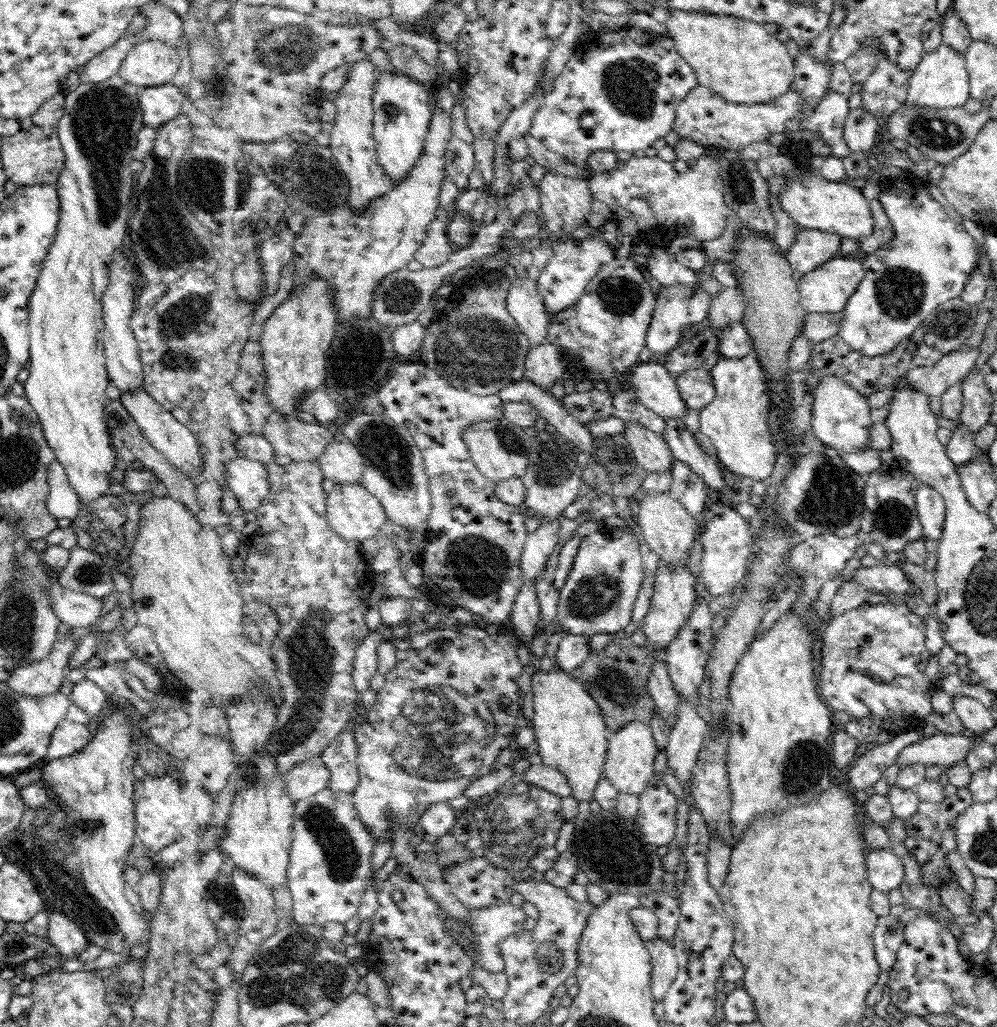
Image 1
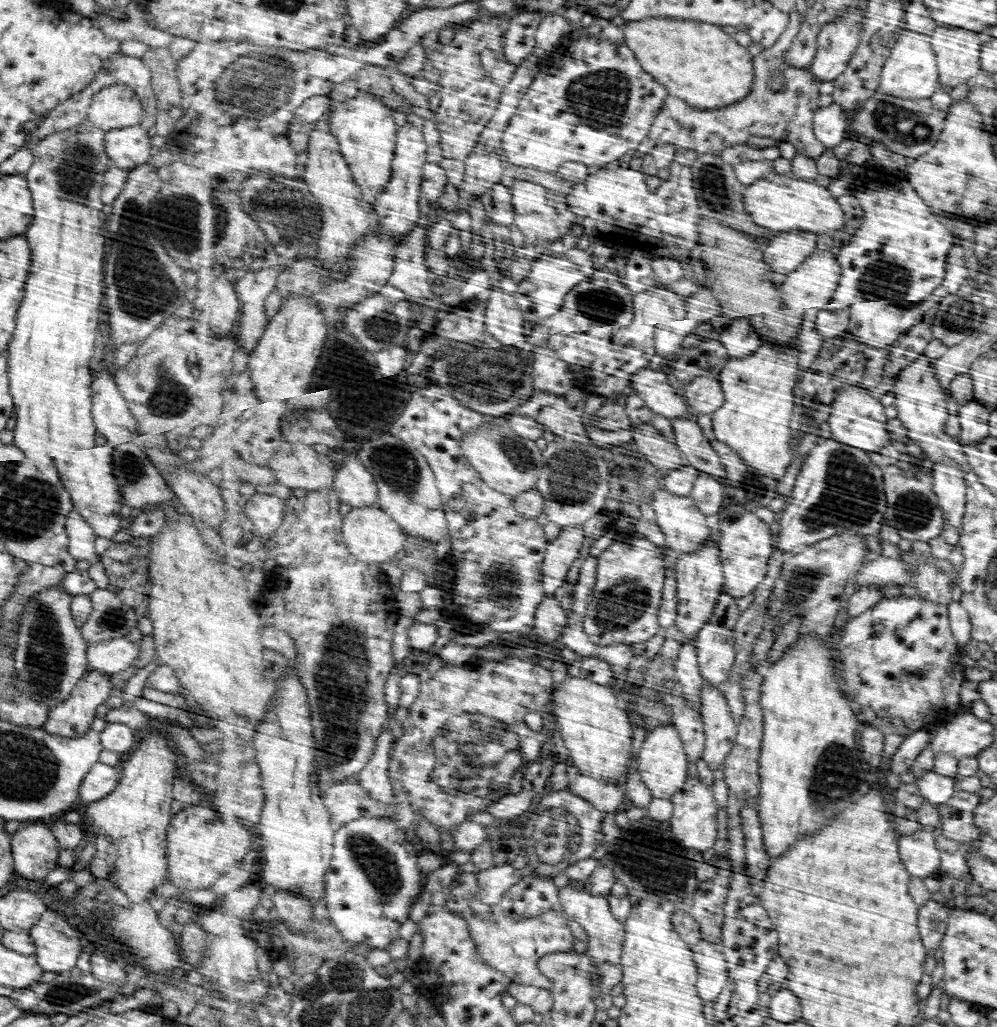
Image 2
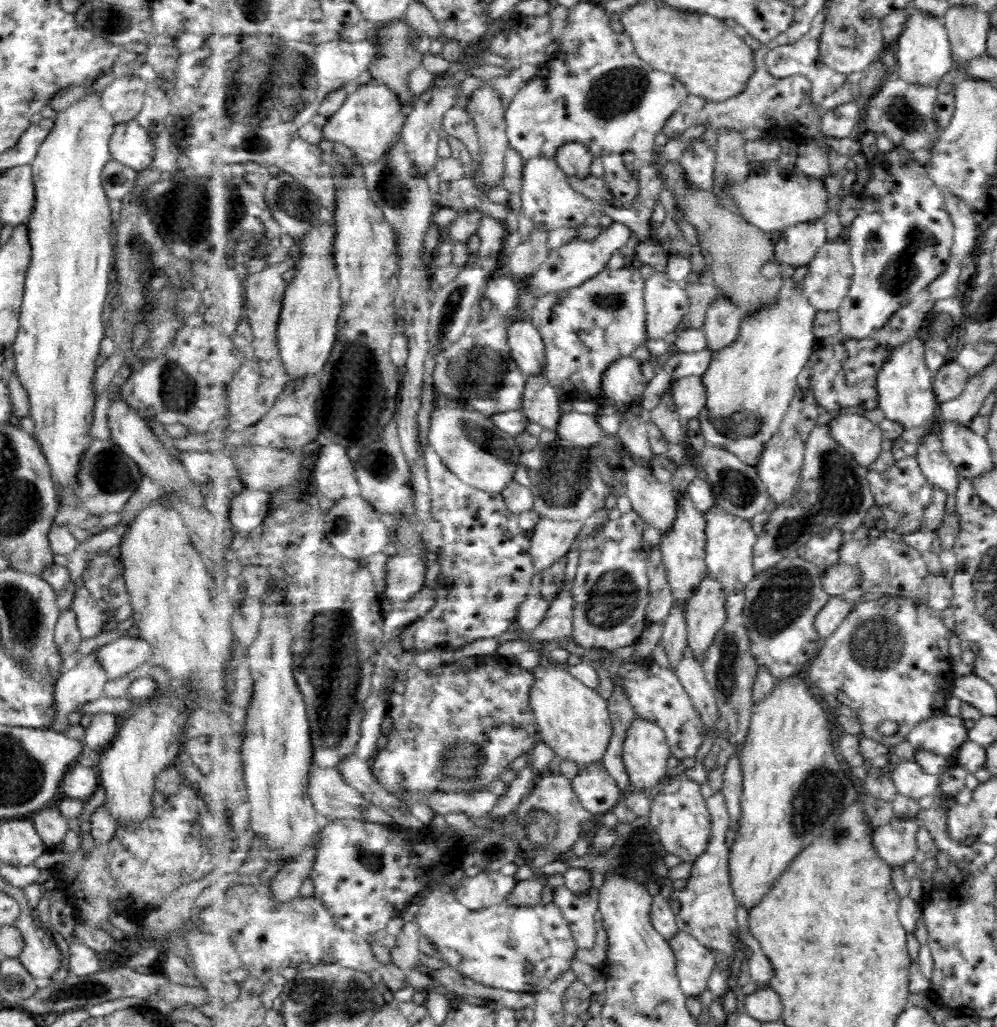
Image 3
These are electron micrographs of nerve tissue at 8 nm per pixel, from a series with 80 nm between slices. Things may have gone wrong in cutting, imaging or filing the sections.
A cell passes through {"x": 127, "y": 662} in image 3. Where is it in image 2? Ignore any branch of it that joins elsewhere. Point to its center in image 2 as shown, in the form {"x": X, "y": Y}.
{"x": 115, "y": 655}

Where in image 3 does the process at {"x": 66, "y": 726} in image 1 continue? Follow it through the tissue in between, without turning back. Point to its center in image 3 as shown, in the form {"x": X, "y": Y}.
{"x": 79, "y": 782}

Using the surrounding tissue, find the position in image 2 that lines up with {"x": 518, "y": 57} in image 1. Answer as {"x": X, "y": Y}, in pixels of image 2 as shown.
{"x": 485, "y": 78}

